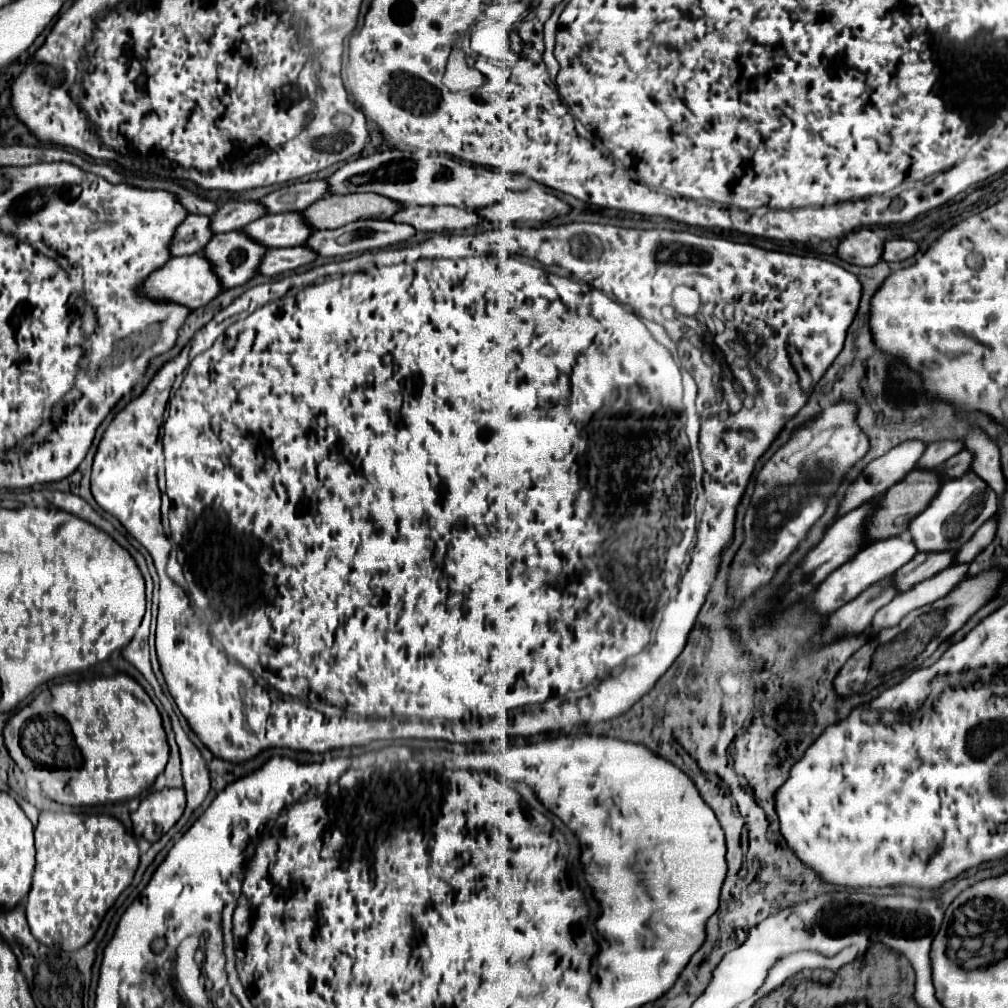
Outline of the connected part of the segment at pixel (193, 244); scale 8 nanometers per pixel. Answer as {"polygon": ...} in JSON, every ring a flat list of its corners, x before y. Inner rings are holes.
{"polygon":[[191,214,177,226,177,232,169,244,171,258,175,256,189,256,203,250,203,246,211,240,213,232,209,230,209,216]]}

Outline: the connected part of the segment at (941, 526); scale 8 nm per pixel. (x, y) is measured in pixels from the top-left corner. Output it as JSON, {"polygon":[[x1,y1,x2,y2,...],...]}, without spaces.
{"polygon":[[973,472,963,478,947,480,941,484,937,496,931,500,929,508,925,508,913,524,909,524,909,538,917,544,917,552,951,552,959,550,971,536,977,532,981,524,993,518,997,512,997,494,987,488,987,484,977,478]]}

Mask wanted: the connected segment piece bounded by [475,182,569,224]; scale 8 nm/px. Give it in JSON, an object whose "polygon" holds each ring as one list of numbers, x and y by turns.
{"polygon":[[529,182,527,190,513,192,509,198,495,202,489,208,475,210,483,220,499,222,499,224,511,224,511,222,549,222,557,218,559,214,567,214,569,206,555,198,553,194,547,194,539,190,535,182]]}

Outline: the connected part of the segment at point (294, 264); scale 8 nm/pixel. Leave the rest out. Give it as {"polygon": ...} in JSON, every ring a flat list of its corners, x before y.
{"polygon":[[297,246,297,248,275,248,275,250,267,250,265,256,261,258,259,270,257,274,263,276,277,276,289,270,295,270,299,266,305,266,309,262,313,262,317,258,317,254,305,246]]}

